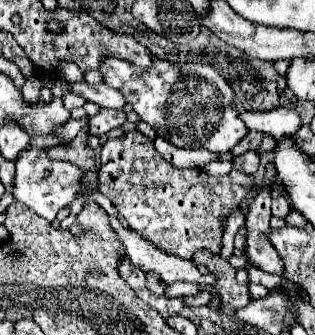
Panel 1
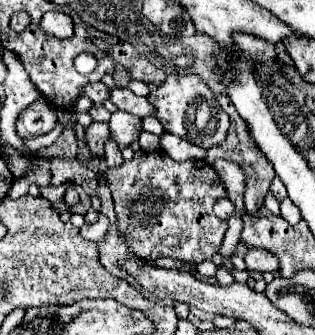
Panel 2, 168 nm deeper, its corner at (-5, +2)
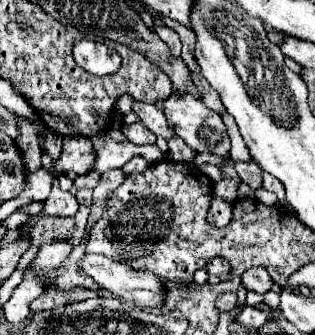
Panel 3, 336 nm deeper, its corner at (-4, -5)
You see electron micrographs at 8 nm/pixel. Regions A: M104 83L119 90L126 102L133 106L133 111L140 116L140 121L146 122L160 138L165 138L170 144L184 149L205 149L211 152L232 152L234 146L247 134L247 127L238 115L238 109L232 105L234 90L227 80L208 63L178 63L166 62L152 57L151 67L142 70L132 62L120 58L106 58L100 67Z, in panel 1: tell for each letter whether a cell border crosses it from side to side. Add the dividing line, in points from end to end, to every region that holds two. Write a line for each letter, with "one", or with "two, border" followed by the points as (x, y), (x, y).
A: one

